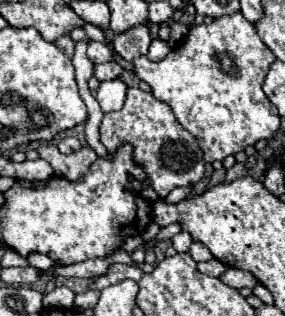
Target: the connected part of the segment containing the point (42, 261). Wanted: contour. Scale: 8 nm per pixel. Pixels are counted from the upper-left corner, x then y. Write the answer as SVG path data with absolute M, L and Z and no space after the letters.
M31 254L31 256L27 256L27 260L29 260L29 264L31 266L35 266L35 268L39 268L39 270L47 270L47 268L55 268L57 264L51 260L51 258L47 258L47 256L43 256L43 254Z

